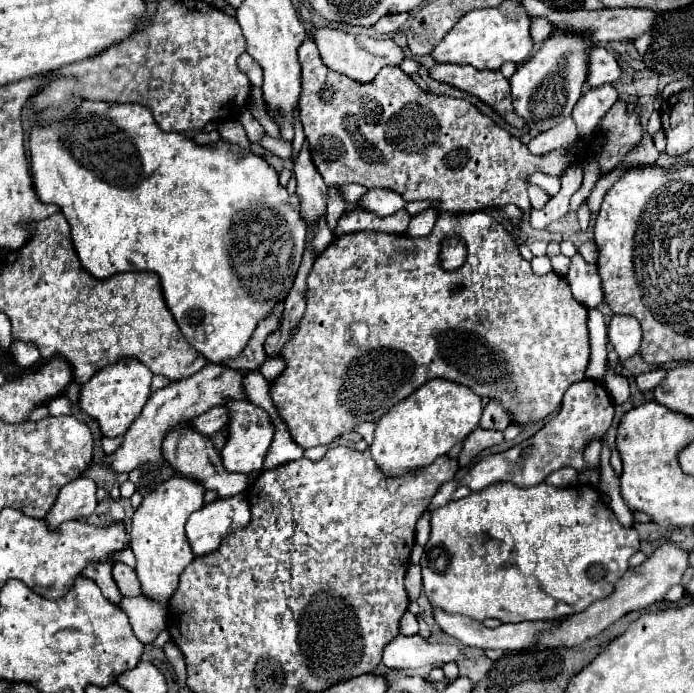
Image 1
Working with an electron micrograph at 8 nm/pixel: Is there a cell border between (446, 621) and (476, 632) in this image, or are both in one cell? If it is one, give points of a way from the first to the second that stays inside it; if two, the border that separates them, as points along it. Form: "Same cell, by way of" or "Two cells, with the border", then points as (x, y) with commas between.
Same cell, by way of (461, 630)

